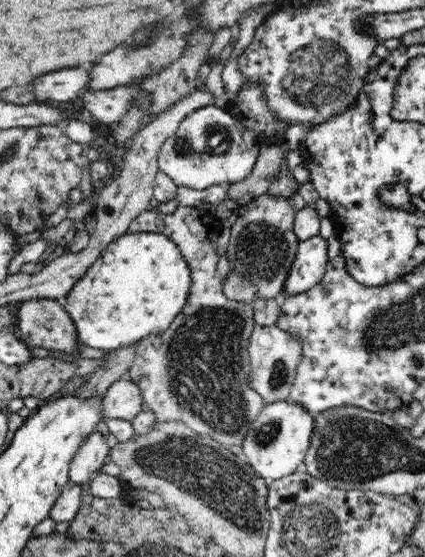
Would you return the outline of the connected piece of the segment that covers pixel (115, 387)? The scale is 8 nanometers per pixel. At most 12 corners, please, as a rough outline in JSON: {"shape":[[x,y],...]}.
{"shape":[[116,380],[102,396],[104,418],[132,421],[142,390]]}

